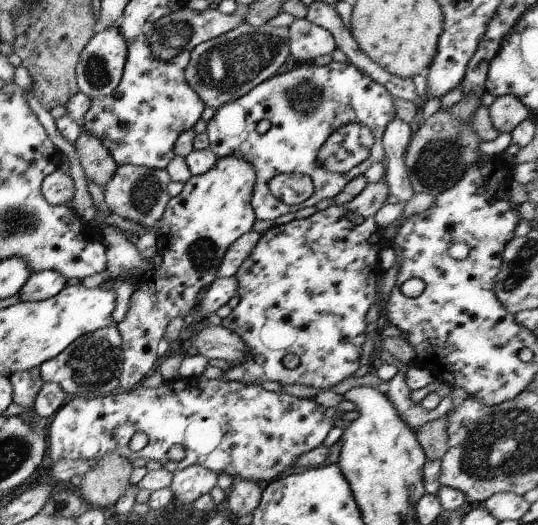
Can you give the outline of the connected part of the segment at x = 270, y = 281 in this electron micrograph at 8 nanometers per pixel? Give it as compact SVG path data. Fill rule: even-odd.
M381 178L376 182L367 182L364 188L354 196L351 201L338 205L329 206L323 210L317 210L312 215L301 218L293 219L285 224L274 224L273 227L268 228L260 234L258 242L251 250L251 253L243 260L243 263L239 266L239 269L234 273L238 286L236 289L239 300L235 308L233 308L230 314L221 320L220 325L229 329L233 333L236 333L241 341L245 343L248 349L248 358L244 362L234 363L234 366L223 372L227 381L243 382L244 384L255 384L257 381L269 380L277 381L281 386L285 384L305 384L307 386L316 387L317 389L329 389L332 385L339 383L342 379L353 375L355 370L365 360L359 359L358 354L360 351L368 350L369 341L367 334L365 333L365 313L369 309L369 305L375 302L375 280L381 275L381 270L377 264L377 254L386 245L381 237L380 229L374 222L375 212L381 207L385 201L385 198L389 195L388 187L385 180ZM350 211L357 215L361 215L363 221L358 225L352 225L345 217L345 213ZM291 353L291 355L297 355L298 363L296 367L292 369L285 368L281 359Z

